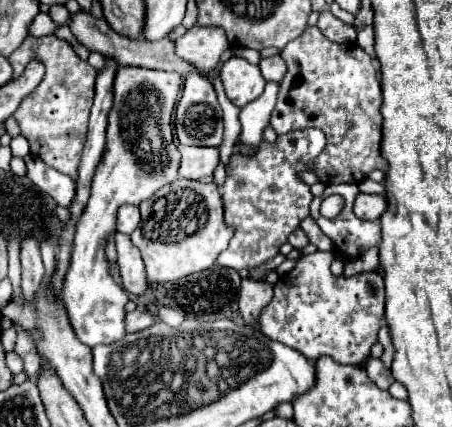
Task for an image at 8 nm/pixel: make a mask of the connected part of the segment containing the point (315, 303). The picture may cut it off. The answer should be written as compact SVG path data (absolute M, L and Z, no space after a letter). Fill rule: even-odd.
M331 252L303 256L289 278L275 284L275 296L259 318L261 330L267 338L299 350L309 360L331 356L339 364L363 364L383 320L383 276L377 272L351 278L333 276L329 266Z

